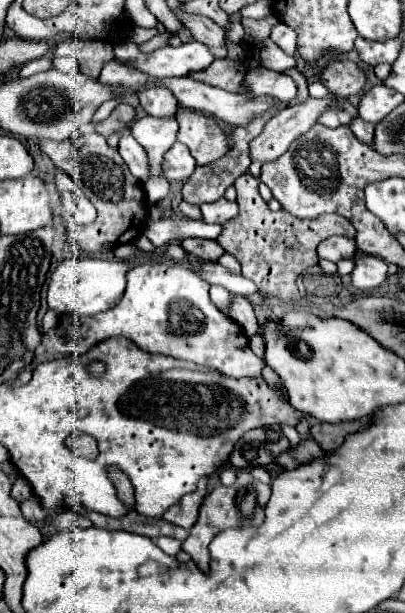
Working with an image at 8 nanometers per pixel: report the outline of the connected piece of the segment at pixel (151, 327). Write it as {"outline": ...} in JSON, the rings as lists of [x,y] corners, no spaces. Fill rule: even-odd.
{"outline":[[[146,260],[126,274],[126,292],[118,306],[96,316],[62,316],[54,348],[58,354],[84,354],[98,342],[124,336],[140,350],[208,366],[230,378],[260,378],[264,360],[250,346],[244,330],[208,298],[210,284],[182,264]]]}

